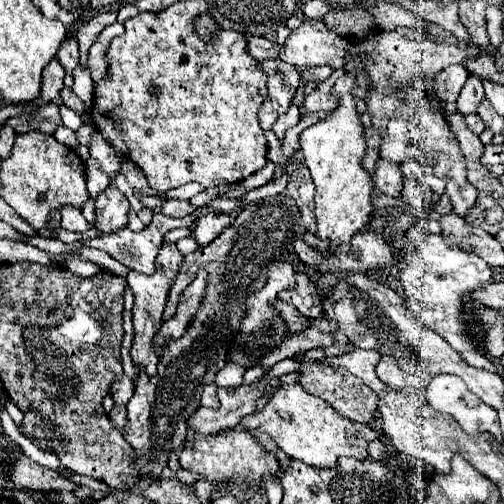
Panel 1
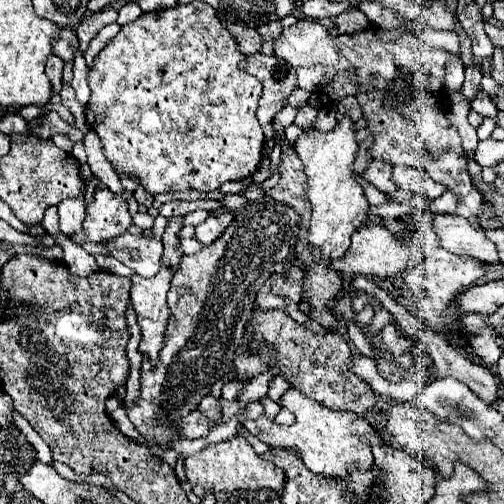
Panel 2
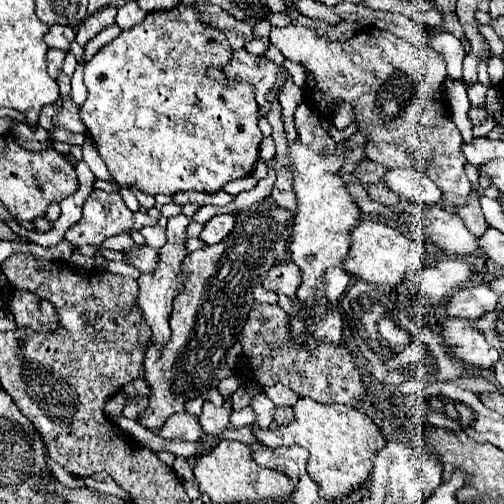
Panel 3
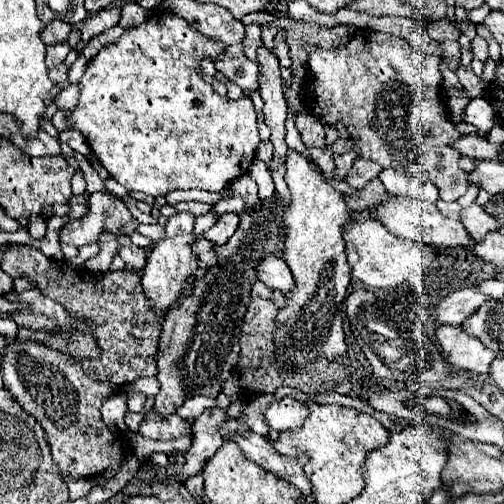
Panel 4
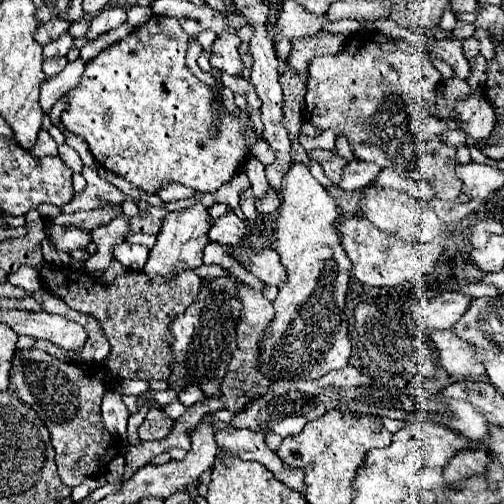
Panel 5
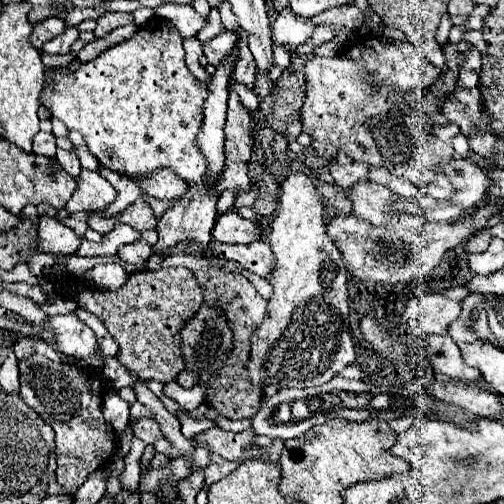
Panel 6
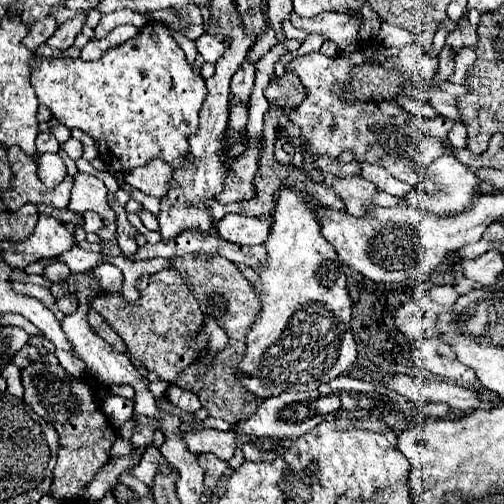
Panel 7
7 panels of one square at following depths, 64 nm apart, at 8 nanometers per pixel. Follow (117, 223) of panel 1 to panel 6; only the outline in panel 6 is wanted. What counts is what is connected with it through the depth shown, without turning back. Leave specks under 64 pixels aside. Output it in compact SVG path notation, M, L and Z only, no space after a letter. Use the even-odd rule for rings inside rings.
M40 216L38 222L38 252L66 256L74 254L80 246L80 238L72 228L64 226L60 220L50 216Z

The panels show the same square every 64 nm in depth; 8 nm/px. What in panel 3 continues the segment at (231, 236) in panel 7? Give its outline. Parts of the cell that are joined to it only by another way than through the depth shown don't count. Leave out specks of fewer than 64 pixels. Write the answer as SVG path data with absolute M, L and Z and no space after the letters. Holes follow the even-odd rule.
M222 214L222 216L214 216L210 222L206 222L200 238L206 244L216 244L220 240L224 240L224 236L228 236L228 232L232 232L236 222L234 214Z

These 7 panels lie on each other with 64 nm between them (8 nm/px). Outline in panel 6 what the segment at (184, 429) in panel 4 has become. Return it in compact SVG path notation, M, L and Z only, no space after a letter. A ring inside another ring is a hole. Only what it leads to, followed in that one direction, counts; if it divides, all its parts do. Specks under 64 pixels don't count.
M140 418L134 424L134 434L144 442L144 444L154 444L158 438L162 438L160 426L154 418Z

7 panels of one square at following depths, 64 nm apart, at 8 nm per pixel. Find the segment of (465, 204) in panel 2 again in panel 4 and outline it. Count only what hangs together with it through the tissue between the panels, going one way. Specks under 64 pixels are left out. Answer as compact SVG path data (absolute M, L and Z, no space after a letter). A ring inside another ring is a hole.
M472 204L468 208L462 210L462 224L464 228L468 230L468 234L472 236L474 242L480 242L484 240L484 236L488 232L494 232L494 230L500 230L496 220L490 218L478 204Z

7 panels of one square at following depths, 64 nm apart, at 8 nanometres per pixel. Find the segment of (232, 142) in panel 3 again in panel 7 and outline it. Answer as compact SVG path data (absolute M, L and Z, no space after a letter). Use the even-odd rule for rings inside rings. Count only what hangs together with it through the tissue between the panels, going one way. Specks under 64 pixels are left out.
M148 20L134 40L108 50L96 62L36 56L32 70L32 86L40 104L48 106L64 126L88 132L108 168L130 172L152 158L164 158L174 168L180 166L188 150L186 138L198 128L206 84L202 76L194 74L162 22Z

